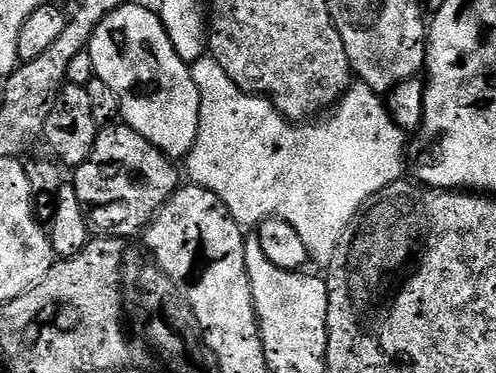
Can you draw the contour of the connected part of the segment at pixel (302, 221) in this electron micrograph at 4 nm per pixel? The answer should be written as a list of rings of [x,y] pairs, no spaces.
[[[204,56],[198,59],[197,62],[192,63],[191,69],[195,84],[199,87],[201,107],[199,108],[199,132],[187,159],[187,165],[189,165],[188,181],[194,186],[201,186],[205,190],[215,192],[215,196],[219,196],[219,200],[225,205],[229,215],[243,228],[249,228],[249,226],[256,228],[269,218],[278,218],[287,224],[291,224],[291,228],[295,228],[295,232],[299,232],[299,240],[303,240],[303,244],[307,248],[310,263],[314,267],[316,265],[321,266],[321,268],[328,267],[329,261],[335,256],[335,248],[339,244],[343,232],[349,227],[354,216],[360,212],[362,204],[371,196],[375,196],[375,192],[390,186],[392,182],[402,181],[401,169],[404,171],[407,166],[406,131],[398,128],[395,120],[391,120],[386,103],[370,86],[364,84],[350,85],[349,91],[341,97],[341,101],[337,103],[335,109],[328,116],[322,117],[320,120],[310,121],[308,124],[294,124],[288,118],[284,118],[273,107],[269,99],[240,90],[227,76],[227,72],[223,72],[223,68],[219,68],[219,64],[212,56]]]

